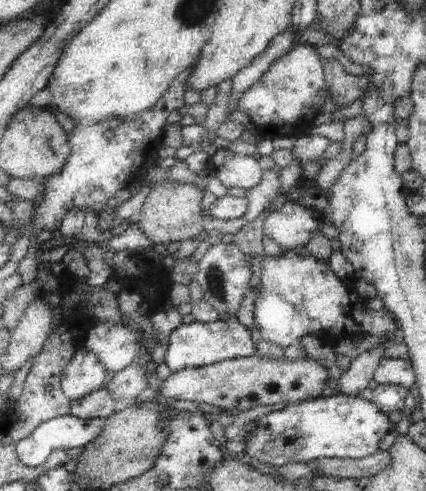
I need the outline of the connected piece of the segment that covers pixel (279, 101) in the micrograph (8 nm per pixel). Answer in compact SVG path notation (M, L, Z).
M307 43L294 45L289 53L269 66L253 87L243 93L237 109L249 116L264 138L297 137L312 127L322 112L327 87L324 73L317 46Z

